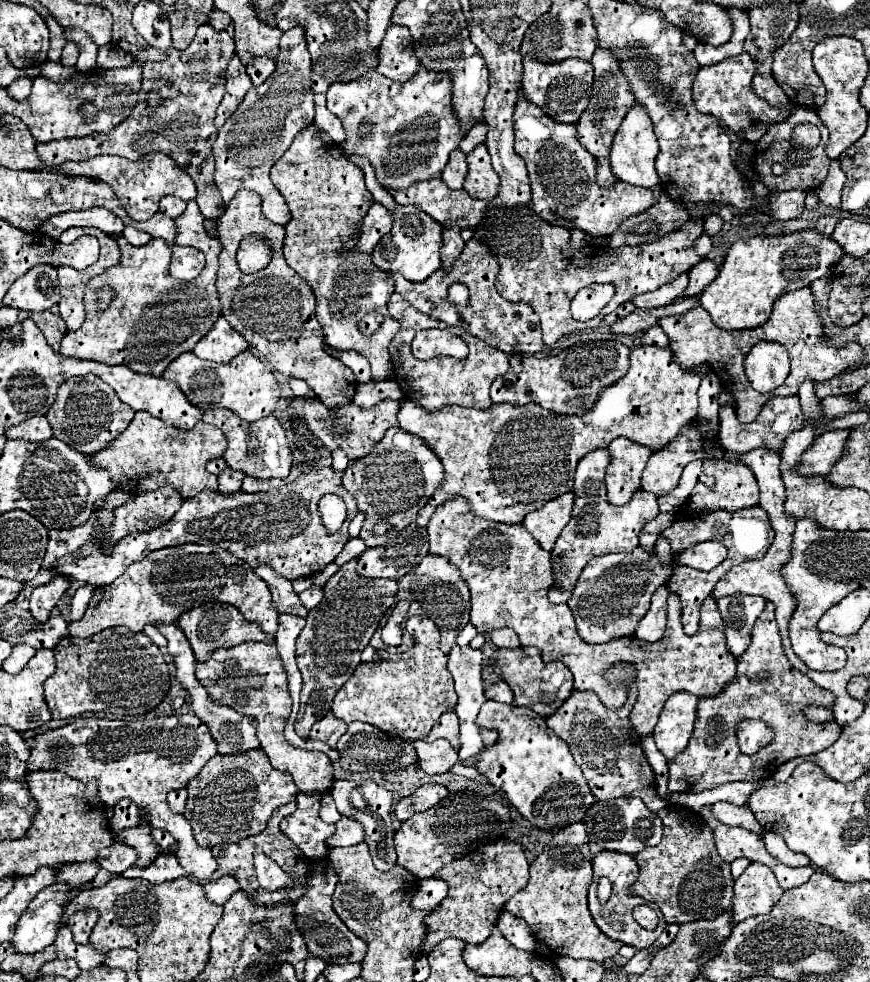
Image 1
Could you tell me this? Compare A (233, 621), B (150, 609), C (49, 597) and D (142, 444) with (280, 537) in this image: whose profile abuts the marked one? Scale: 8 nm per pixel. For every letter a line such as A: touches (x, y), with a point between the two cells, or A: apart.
A: apart
B: touches (178, 545)
C: touches (62, 572)
D: touches (199, 493)

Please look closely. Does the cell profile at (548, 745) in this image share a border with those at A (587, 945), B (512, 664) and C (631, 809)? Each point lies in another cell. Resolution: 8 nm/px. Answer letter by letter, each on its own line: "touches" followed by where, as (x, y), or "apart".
A: touches (567, 825)
B: touches (530, 708)
C: touches (586, 810)

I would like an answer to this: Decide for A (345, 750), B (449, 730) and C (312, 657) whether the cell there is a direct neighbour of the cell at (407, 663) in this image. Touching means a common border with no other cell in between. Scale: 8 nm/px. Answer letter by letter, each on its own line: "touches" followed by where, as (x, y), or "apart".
A: touches (381, 729)
B: touches (437, 720)
C: touches (343, 685)

